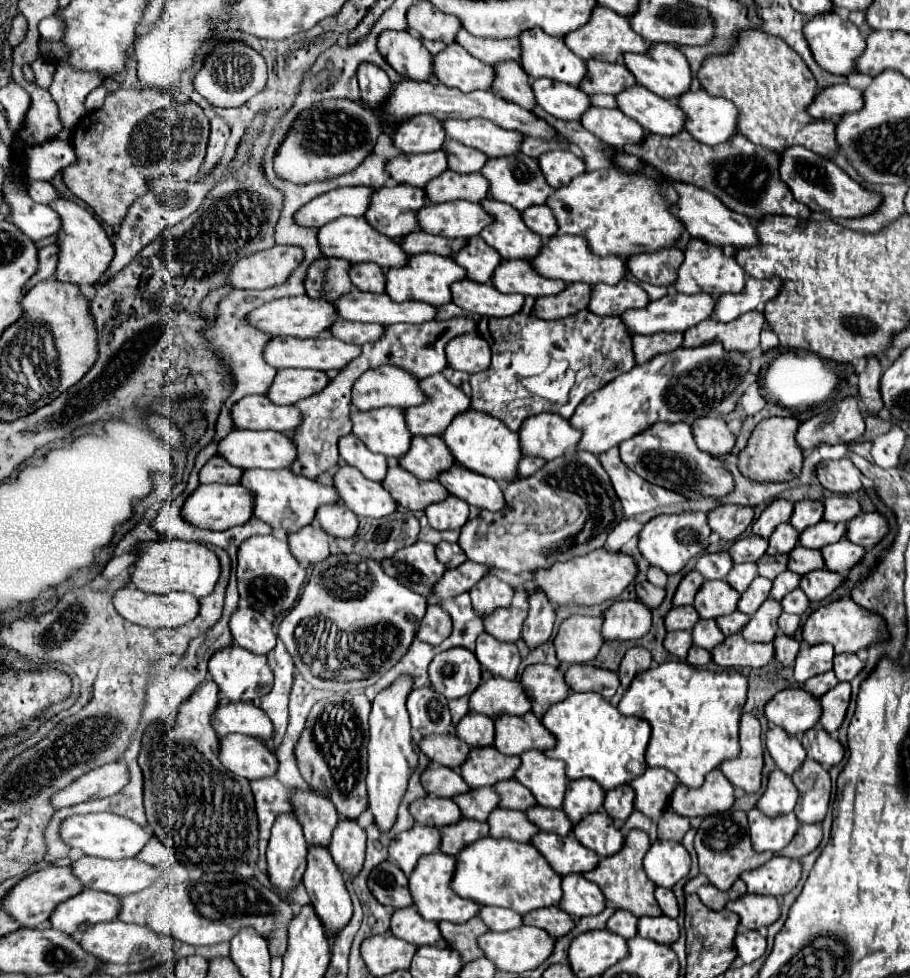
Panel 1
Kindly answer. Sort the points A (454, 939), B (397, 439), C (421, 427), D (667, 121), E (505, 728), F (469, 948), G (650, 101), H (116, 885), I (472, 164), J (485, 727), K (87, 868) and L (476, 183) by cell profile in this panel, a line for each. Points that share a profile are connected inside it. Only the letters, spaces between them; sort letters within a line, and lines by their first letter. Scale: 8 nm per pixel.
A F
B
C
D G
E
H K
I
J
L

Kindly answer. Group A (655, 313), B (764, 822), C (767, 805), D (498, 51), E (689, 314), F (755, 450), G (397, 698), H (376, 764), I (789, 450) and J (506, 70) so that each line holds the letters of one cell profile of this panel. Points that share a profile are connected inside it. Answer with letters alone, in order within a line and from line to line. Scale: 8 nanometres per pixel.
A E
B
C
D
F I
G H
J

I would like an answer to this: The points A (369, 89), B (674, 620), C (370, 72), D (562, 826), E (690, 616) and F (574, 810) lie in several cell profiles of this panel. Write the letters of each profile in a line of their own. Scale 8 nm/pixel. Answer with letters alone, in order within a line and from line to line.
A C
B E
D
F

